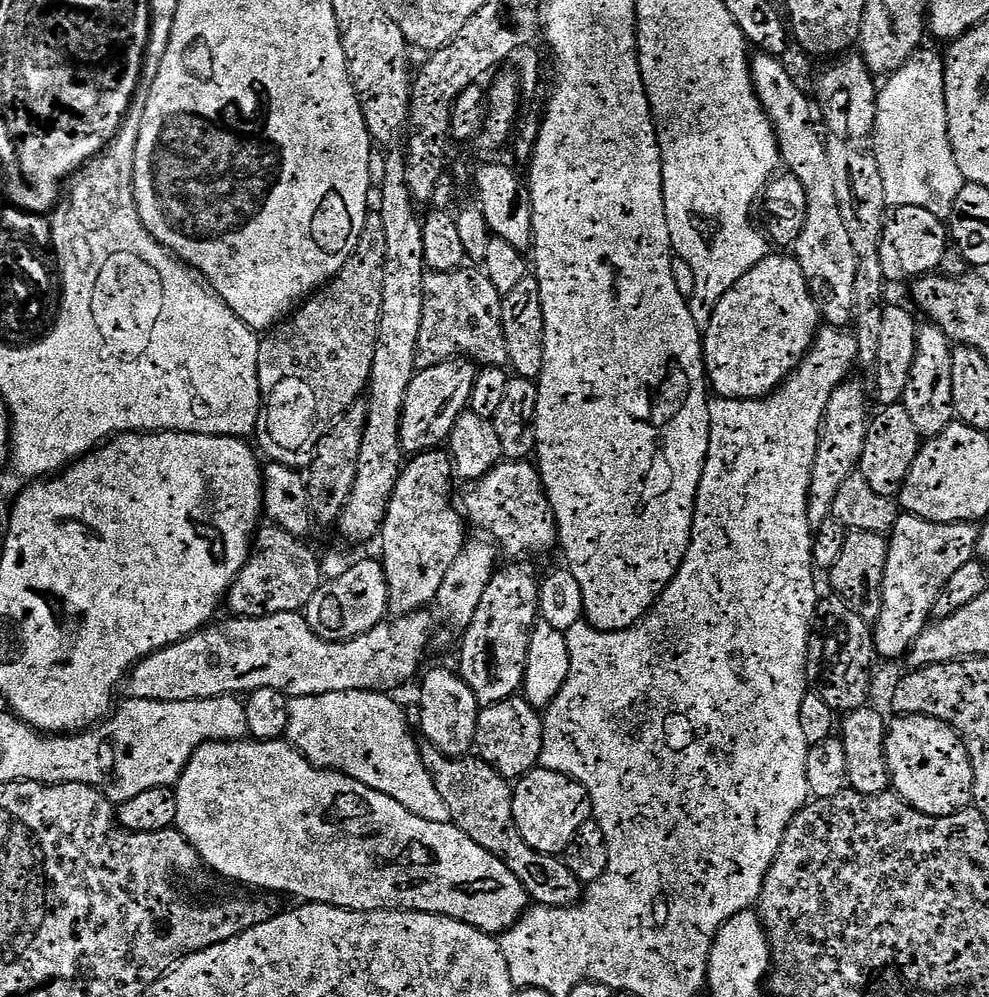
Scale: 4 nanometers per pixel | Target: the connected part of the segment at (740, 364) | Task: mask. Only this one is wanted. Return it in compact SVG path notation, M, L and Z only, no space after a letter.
M761 266L750 270L747 274L739 280L736 285L730 289L722 298L722 302L718 302L718 306L714 310L714 314L710 318L708 327L703 329L702 339L704 341L704 370L708 377L708 382L711 391L717 397L723 397L725 400L757 400L773 393L789 375L795 371L803 358L807 355L809 348L812 347L813 340L816 339L817 332L822 327L822 317L816 300L812 296L812 291L808 288L806 278L802 274L799 266L791 266L792 268L768 268L769 266Z

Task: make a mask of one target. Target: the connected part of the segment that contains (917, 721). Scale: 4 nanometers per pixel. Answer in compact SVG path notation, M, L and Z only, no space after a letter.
M901 717L893 721L884 745L895 795L927 816L953 816L969 807L973 803L972 763L951 723L920 717Z

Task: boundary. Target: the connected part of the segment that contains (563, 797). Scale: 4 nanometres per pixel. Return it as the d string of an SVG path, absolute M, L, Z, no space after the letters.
M537 766L528 775L515 781L512 813L522 838L535 852L560 856L567 853L580 827L592 816L592 803L588 801L587 790L578 781Z

